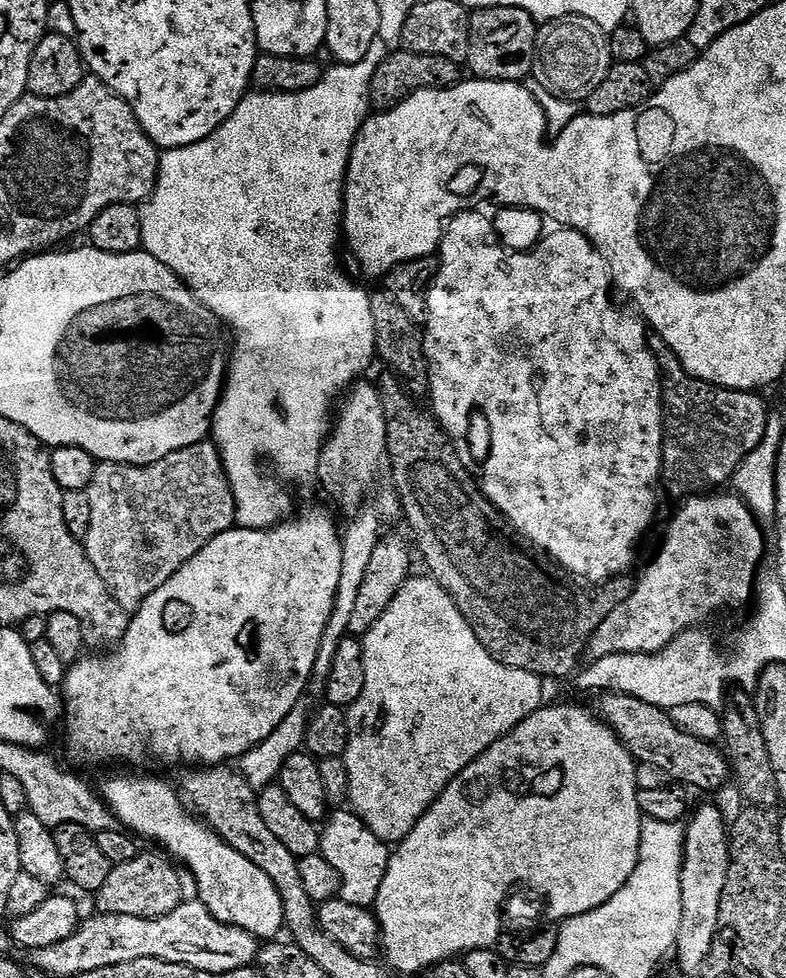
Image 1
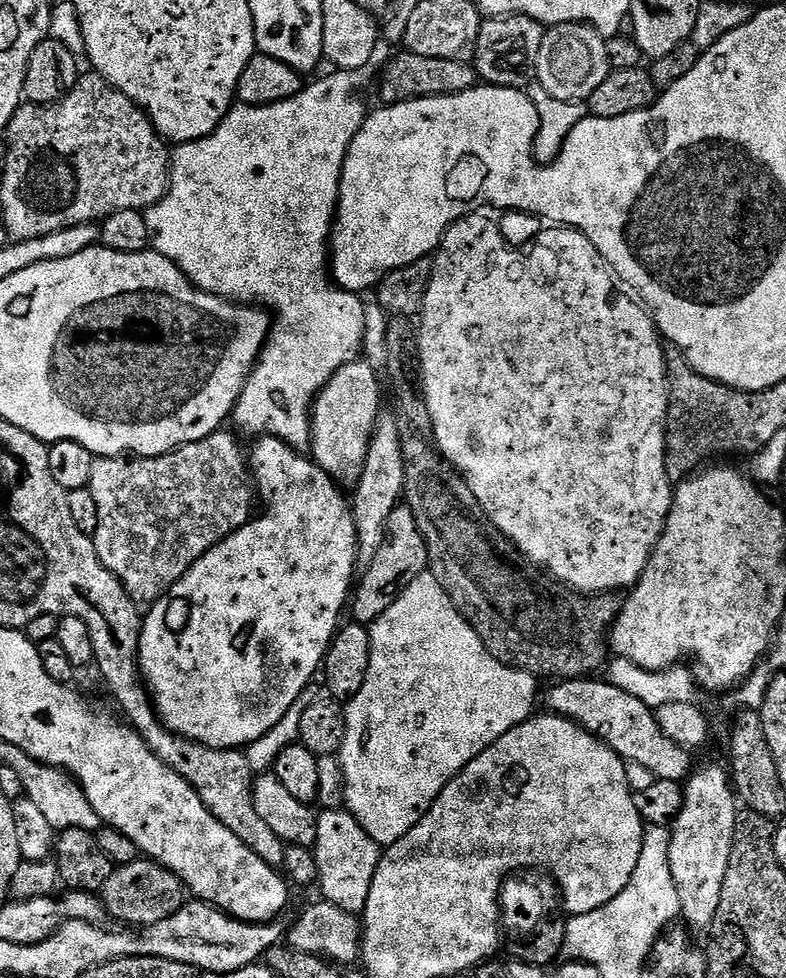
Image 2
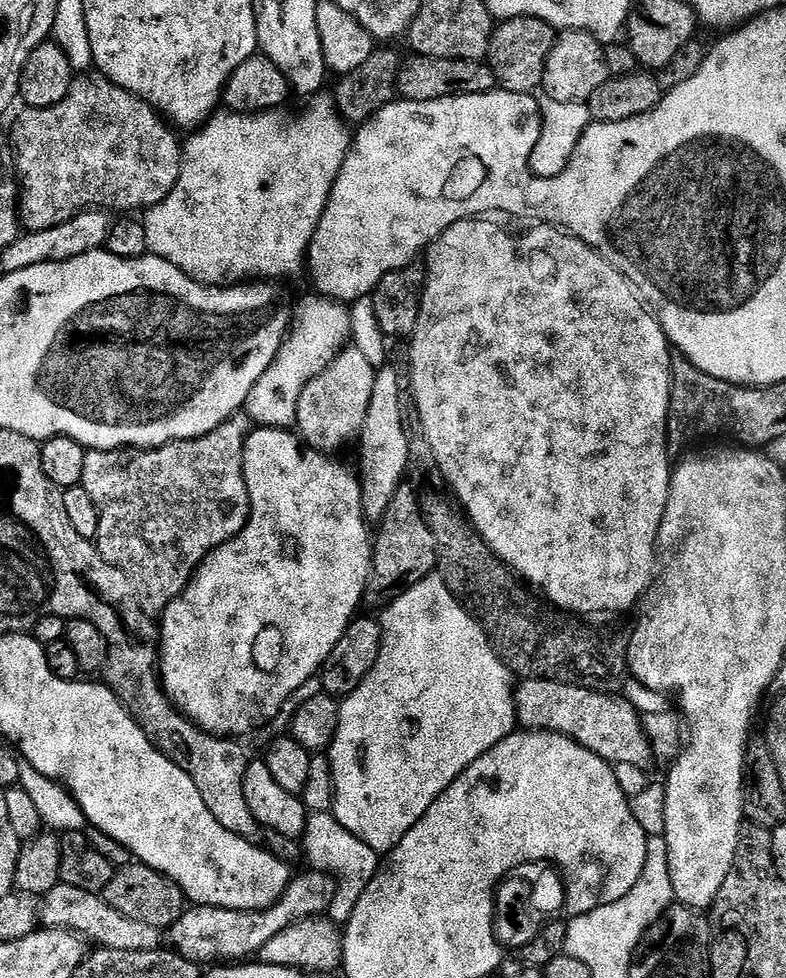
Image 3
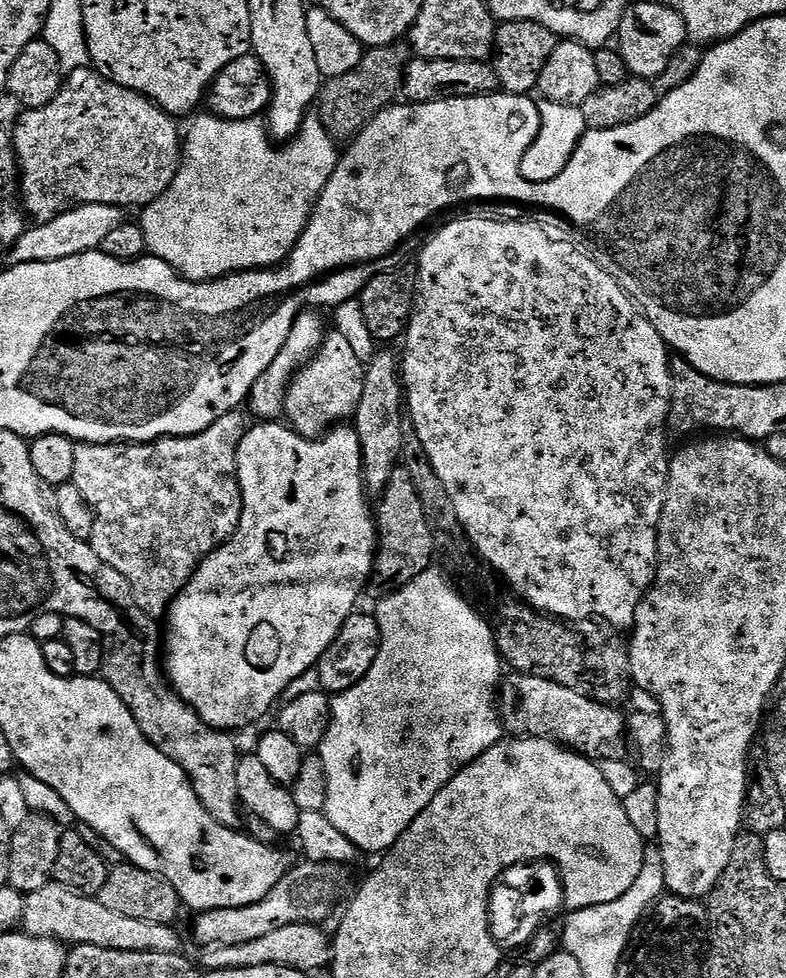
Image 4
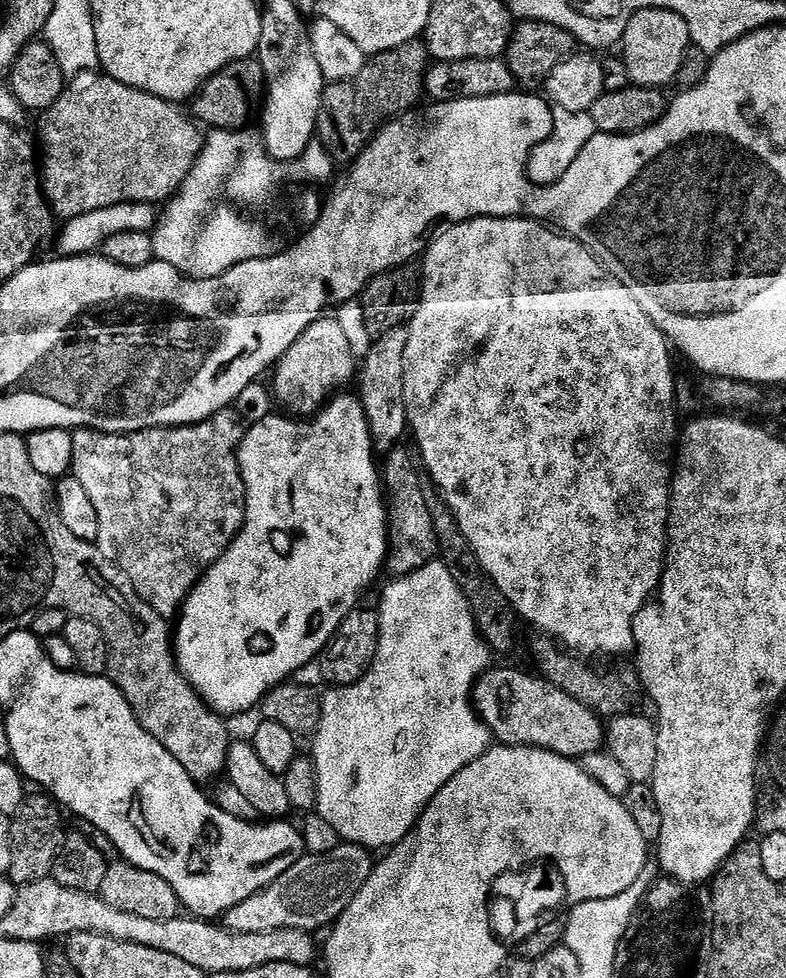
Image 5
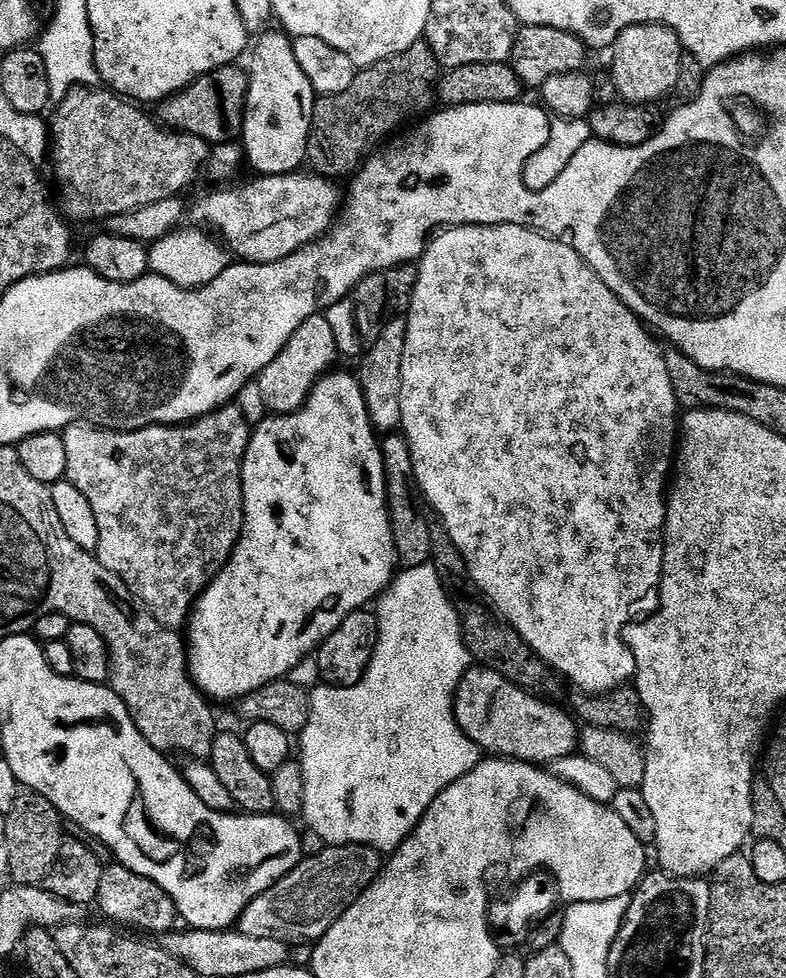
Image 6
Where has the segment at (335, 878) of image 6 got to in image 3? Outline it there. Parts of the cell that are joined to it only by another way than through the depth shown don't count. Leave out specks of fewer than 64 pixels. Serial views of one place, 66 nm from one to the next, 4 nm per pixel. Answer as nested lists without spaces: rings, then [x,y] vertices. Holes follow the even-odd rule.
[[[307,870],[301,876],[293,875],[288,881],[288,889],[285,890],[280,895],[280,901],[273,904],[270,908],[265,908],[262,912],[239,912],[238,910],[226,910],[225,908],[205,908],[203,906],[192,906],[189,907],[184,913],[178,918],[178,922],[174,922],[170,929],[170,935],[172,935],[172,944],[171,947],[175,951],[179,952],[180,955],[185,956],[187,960],[194,960],[197,962],[205,962],[204,960],[216,960],[212,962],[240,962],[245,958],[252,958],[259,953],[259,950],[262,946],[266,946],[266,942],[270,942],[270,938],[274,938],[274,934],[282,934],[282,930],[286,930],[286,926],[290,926],[294,922],[299,920],[305,920],[311,916],[319,916],[321,914],[327,913],[328,907],[331,906],[331,898],[333,892],[333,883],[329,880],[329,877],[324,875],[323,872],[315,870]]]

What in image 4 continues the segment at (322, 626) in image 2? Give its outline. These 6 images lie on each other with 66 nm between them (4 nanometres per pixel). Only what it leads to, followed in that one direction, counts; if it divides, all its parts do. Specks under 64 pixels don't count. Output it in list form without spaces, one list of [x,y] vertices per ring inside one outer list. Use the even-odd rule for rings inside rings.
[[[256,422],[256,425],[249,427],[244,433],[242,442],[236,451],[236,477],[240,483],[240,493],[242,494],[242,502],[244,509],[242,510],[242,518],[240,524],[236,527],[236,533],[221,546],[215,548],[206,559],[196,568],[196,573],[188,580],[188,585],[180,591],[180,595],[176,597],[175,602],[168,607],[168,615],[166,623],[168,623],[168,632],[166,628],[166,676],[170,681],[170,686],[202,718],[202,722],[206,722],[217,730],[236,730],[232,728],[248,728],[251,724],[256,724],[272,707],[275,709],[276,692],[284,692],[299,676],[304,676],[307,672],[311,673],[316,665],[320,663],[322,654],[330,646],[330,642],[334,642],[334,638],[342,630],[342,626],[348,621],[348,617],[357,611],[356,599],[360,596],[360,588],[369,587],[374,565],[376,562],[376,522],[374,519],[373,509],[368,509],[369,497],[366,495],[364,486],[364,474],[360,471],[360,439],[356,433],[355,427],[352,426],[336,426],[331,429],[323,438],[319,440],[308,440],[305,436],[300,436],[287,423],[284,422]],[[276,656],[284,659],[284,668],[280,668],[276,672]]]

